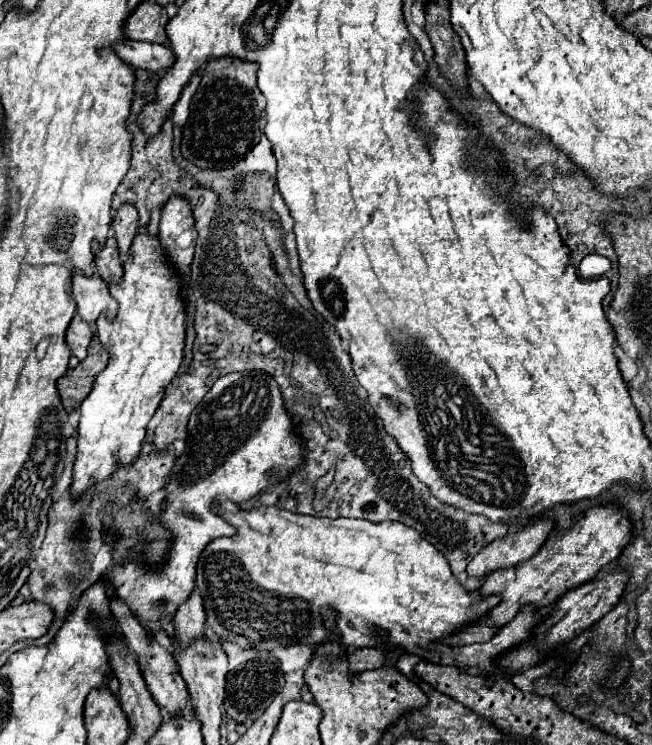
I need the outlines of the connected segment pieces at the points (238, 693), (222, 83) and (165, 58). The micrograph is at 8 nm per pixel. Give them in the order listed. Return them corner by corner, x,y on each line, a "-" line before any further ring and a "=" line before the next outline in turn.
254,658
254,660
238,666
234,672
228,674
224,710
236,722
256,720
272,704
276,694
284,688
284,682
286,682
284,680
284,672
280,670
280,662
276,658
=
232,56
208,62
208,66
202,70
200,88
190,102
190,118
182,128
182,156
186,160
200,168
228,168
244,160
246,154
260,142
266,128
266,100
258,90
256,70
258,66
254,62
244,62
=
120,40
114,46
114,52
132,68
142,68
150,72
168,70
170,62
174,60
174,54
164,44
154,42
136,42
136,40

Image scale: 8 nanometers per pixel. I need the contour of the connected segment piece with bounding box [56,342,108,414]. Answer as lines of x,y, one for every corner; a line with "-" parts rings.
92,342
86,360
82,360
74,370
68,370
68,374
56,382
62,404
68,414
72,414
74,410
80,408
82,400
90,394
94,378
98,376
98,372
102,372
106,368
106,364
108,364
106,348

